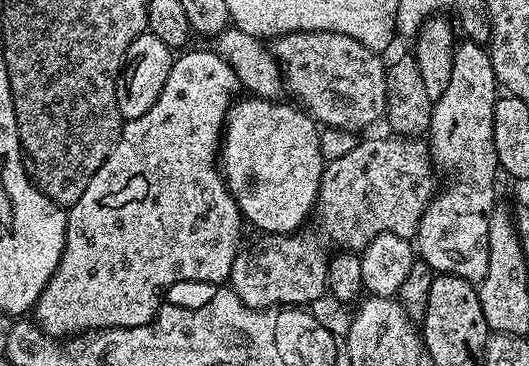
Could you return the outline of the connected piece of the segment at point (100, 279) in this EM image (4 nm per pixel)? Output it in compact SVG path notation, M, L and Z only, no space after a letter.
M209 50L209 52L192 51L181 51L173 59L170 66L170 78L166 78L166 86L162 86L162 94L158 94L158 102L154 102L154 106L150 106L150 110L146 110L146 114L142 114L142 118L134 118L121 127L120 141L114 146L110 158L106 158L106 162L98 170L98 174L94 174L94 178L90 178L90 186L86 186L82 198L78 198L78 202L67 209L66 246L62 252L62 258L58 262L58 270L54 270L50 282L46 284L46 290L42 290L34 309L35 323L39 324L43 332L48 333L49 336L76 338L81 334L91 334L105 328L133 328L149 324L162 307L160 299L175 284L180 284L183 280L201 280L204 284L220 286L231 277L234 258L241 247L240 224L242 225L242 217L236 200L230 194L227 184L224 183L224 177L218 167L218 153L224 134L224 121L228 118L228 109L237 99L238 93L236 91L241 91L242 85L232 67L226 63L219 52L215 50Z

